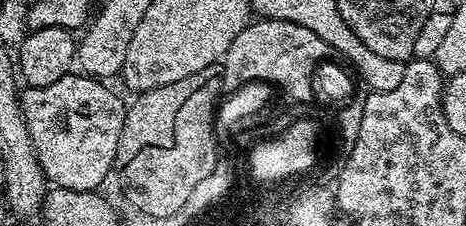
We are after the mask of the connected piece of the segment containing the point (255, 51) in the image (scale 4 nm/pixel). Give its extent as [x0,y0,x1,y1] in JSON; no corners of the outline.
[223,19,325,93]

